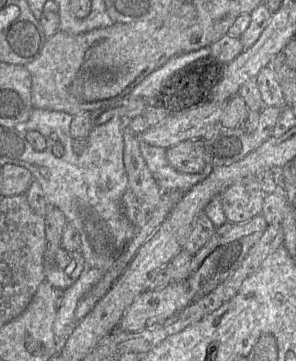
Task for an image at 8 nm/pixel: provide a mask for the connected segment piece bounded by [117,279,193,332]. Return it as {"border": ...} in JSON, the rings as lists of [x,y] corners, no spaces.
{"border":[[[186,279],[171,282],[159,290],[146,290],[129,306],[118,330],[139,332],[162,323],[192,303]]]}

